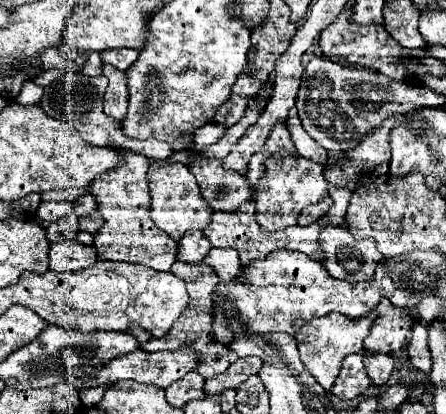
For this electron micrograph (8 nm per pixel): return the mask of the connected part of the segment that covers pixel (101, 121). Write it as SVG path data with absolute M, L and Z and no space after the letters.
M67 73L61 75L57 81L53 81L51 85L45 87L43 93L43 111L59 121L67 121L73 123L73 127L79 131L79 135L97 147L107 147L109 143L115 145L123 145L127 149L133 149L137 153L143 153L147 157L153 157L155 161L167 159L175 153L175 149L171 149L169 143L165 141L157 141L157 139L147 139L147 141L139 141L139 139L127 139L121 133L121 125L117 121L113 121L111 117L105 115L103 111L103 93L107 89L107 79L103 75L99 77L85 77L81 73Z

